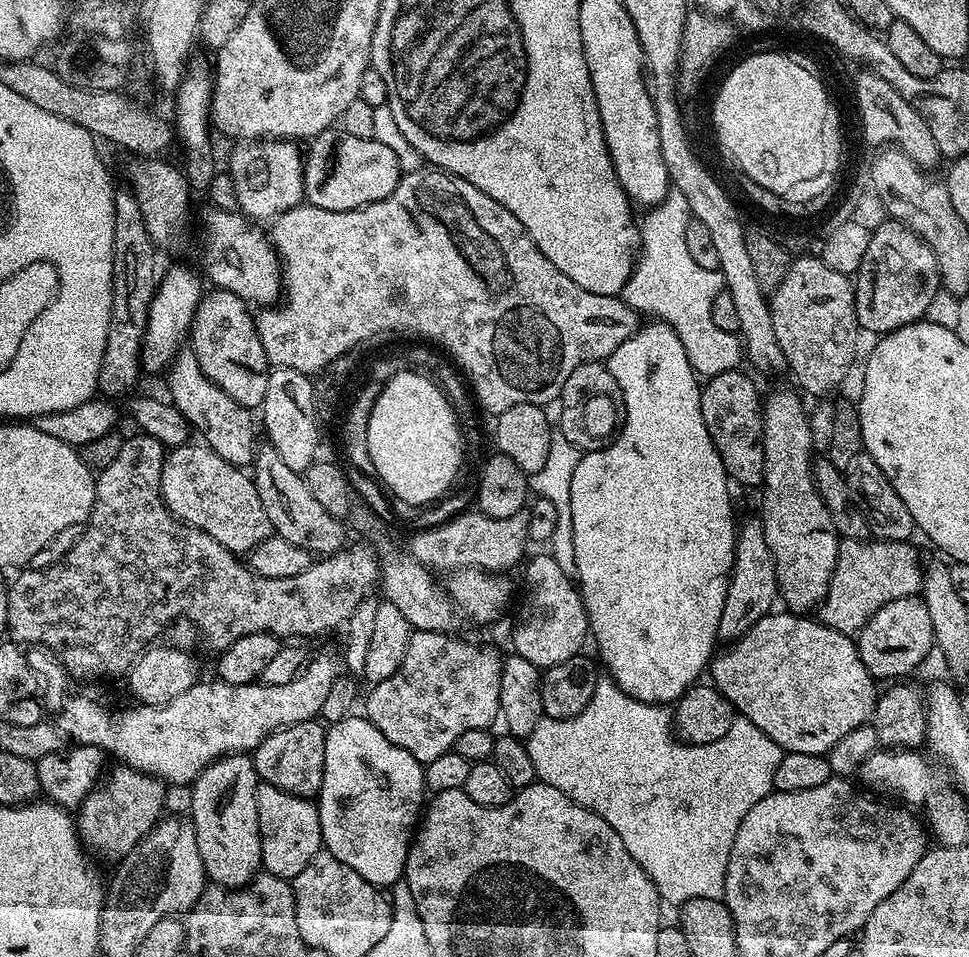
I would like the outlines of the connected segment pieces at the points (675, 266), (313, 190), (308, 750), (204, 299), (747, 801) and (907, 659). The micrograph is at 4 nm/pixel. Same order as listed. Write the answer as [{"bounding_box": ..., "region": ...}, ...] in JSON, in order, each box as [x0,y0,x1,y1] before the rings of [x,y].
[{"bounding_box":[622,190,742,378],"region":[[[669,190],[666,198],[662,198],[660,204],[651,205],[647,212],[644,221],[641,219],[638,224],[638,259],[635,268],[632,269],[632,277],[626,282],[622,299],[638,314],[649,312],[652,315],[649,317],[668,324],[680,335],[680,341],[686,350],[686,358],[696,371],[697,377],[711,378],[723,372],[737,371],[742,364],[742,341],[737,333],[718,330],[710,314],[714,298],[718,298],[718,294],[725,291],[724,275],[719,270],[702,270],[702,266],[694,262],[694,257],[686,247],[686,226],[694,219],[686,194]]]},{"bounding_box":[304,126,401,210],"region":[[[333,126],[313,136],[307,145],[304,156],[304,200],[322,210],[354,210],[367,204],[382,202],[382,198],[394,194],[394,186],[398,186],[401,175],[400,163],[398,158],[394,158],[394,150],[390,150],[390,146],[382,146],[382,142],[373,139],[354,138],[346,134],[343,128]]]},{"bounding_box":[251,719,325,800],"region":[[[319,719],[307,720],[271,732],[251,753],[252,766],[257,777],[265,784],[278,786],[288,794],[301,796],[307,800],[319,797],[324,777],[325,725]]]},{"bounding_box":[190,287,270,409],"region":[[[213,287],[208,291],[201,295],[192,319],[190,350],[198,358],[198,366],[202,366],[202,374],[206,374],[214,386],[226,390],[234,402],[243,404],[245,408],[259,409],[266,398],[270,365],[258,338],[253,313],[248,313],[249,305],[245,300],[226,290]]]},{"bounding_box":[526,678,785,906],"region":[[[608,678],[597,679],[594,694],[590,698],[586,710],[582,710],[582,714],[565,720],[555,720],[549,716],[543,716],[538,722],[538,726],[534,726],[532,733],[526,737],[526,745],[534,764],[536,780],[541,784],[554,786],[554,790],[562,790],[562,794],[570,797],[575,804],[586,806],[591,812],[598,813],[603,820],[610,822],[610,826],[614,826],[618,838],[622,838],[626,850],[630,850],[630,858],[634,858],[634,862],[638,862],[638,866],[642,866],[642,870],[646,870],[648,877],[656,884],[661,901],[665,905],[676,904],[675,906],[683,906],[694,898],[718,900],[723,897],[726,886],[726,866],[730,862],[730,850],[734,846],[738,826],[742,826],[742,818],[746,818],[746,814],[750,814],[750,810],[754,810],[754,806],[758,802],[762,802],[762,798],[766,798],[773,792],[774,770],[778,770],[778,762],[782,762],[785,753],[784,749],[775,744],[769,736],[762,734],[762,730],[758,730],[758,726],[754,726],[754,722],[743,718],[733,719],[730,730],[725,736],[718,738],[718,742],[713,744],[683,743],[674,731],[673,713],[665,705],[643,704],[640,700],[630,698],[630,694],[623,692]]]},{"bounding_box":[858,595,935,682],"region":[[[919,595],[898,598],[882,606],[858,633],[860,657],[866,670],[870,670],[872,679],[877,682],[892,682],[907,677],[904,676],[907,672],[914,671],[934,652],[935,643],[934,622],[930,620],[930,610]]]}]

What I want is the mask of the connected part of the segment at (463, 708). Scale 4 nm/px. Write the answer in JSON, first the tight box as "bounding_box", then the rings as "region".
{"bounding_box":[363,631,504,765],"region":[[[413,631],[406,646],[406,658],[402,658],[402,666],[398,666],[390,678],[371,685],[372,693],[364,704],[363,711],[368,721],[378,726],[378,730],[382,730],[382,734],[386,734],[394,746],[402,746],[406,754],[414,754],[416,761],[422,765],[453,751],[458,734],[479,728],[491,729],[492,723],[497,723],[500,715],[500,675],[504,669],[501,653],[496,653],[488,644],[479,648],[458,637],[447,632]]]}

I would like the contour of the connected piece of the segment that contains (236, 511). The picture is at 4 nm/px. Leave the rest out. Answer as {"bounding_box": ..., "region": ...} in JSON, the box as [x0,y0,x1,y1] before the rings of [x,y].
{"bounding_box":[160,442,274,553],"region":[[[203,442],[182,443],[165,455],[160,496],[172,516],[191,528],[210,534],[214,542],[222,542],[231,552],[250,553],[258,542],[266,542],[266,538],[274,535],[262,498],[258,498],[256,481],[245,469],[235,468],[218,458],[218,454]]]}

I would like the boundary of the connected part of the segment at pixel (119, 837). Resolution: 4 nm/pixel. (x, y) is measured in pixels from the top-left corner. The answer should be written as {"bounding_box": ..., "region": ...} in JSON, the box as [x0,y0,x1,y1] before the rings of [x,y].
{"bounding_box":[75,766,166,862],"region":[[[127,766],[116,767],[118,768],[112,773],[109,771],[80,803],[75,822],[81,845],[89,853],[109,852],[113,861],[119,862],[161,819],[166,784],[156,776],[147,776],[145,772]]]}

